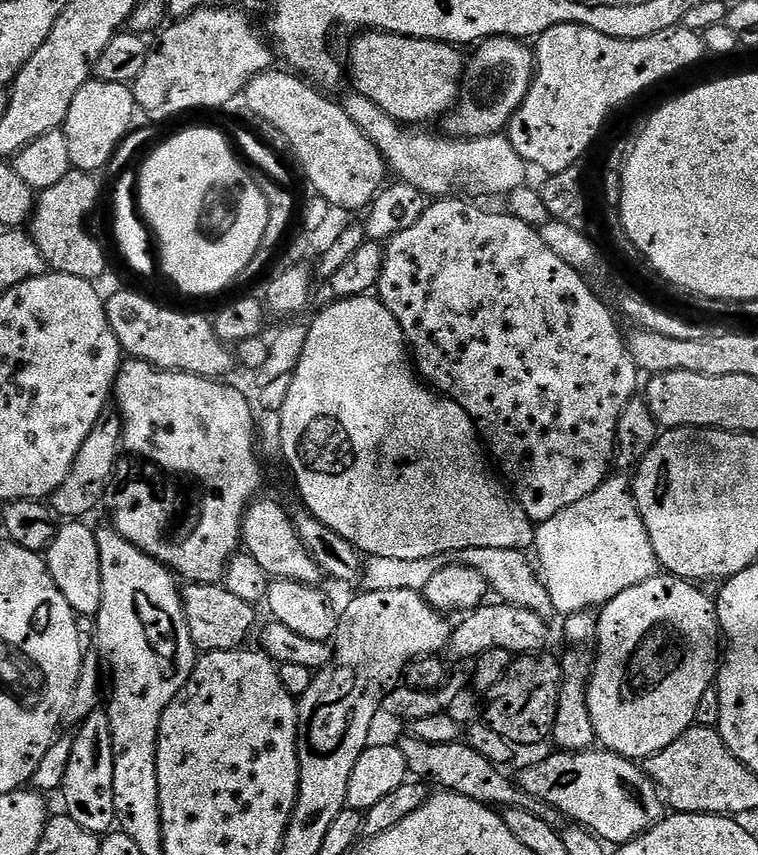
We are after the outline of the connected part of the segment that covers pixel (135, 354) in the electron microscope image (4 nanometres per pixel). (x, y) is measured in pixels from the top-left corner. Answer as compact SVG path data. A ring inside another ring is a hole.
M116 292L106 300L108 321L121 349L133 360L144 360L166 372L189 372L195 376L224 378L234 368L229 345L220 340L211 319L192 312L159 308L148 296L136 292Z

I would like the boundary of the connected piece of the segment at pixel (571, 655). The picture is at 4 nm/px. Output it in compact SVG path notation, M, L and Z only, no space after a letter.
M589 610L576 612L563 621L564 636L572 645L569 646L568 653L560 660L560 669L564 671L564 681L558 698L558 714L554 718L550 740L551 743L556 743L557 749L566 752L586 752L597 743L594 722L590 718L590 706L588 705L588 682L592 679L594 653L598 648L597 619L597 613Z

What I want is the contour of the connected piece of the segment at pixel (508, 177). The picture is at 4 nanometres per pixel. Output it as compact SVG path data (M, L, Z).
M351 94L346 98L343 97L342 103L346 114L354 118L354 122L361 128L365 134L375 142L376 148L380 155L383 156L385 164L393 173L396 172L401 181L409 183L410 186L416 187L423 192L428 198L452 198L457 194L463 194L468 198L480 198L476 196L500 196L507 197L508 193L525 187L529 183L528 172L530 166L514 150L514 146L508 141L507 135L497 134L495 136L473 136L471 138L449 138L447 135L431 136L424 130L413 130L405 126L400 121L390 118L382 106L370 102L370 98L359 94Z

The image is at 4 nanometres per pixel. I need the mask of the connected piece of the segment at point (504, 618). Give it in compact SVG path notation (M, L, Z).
M485 602L463 617L459 625L453 627L452 636L448 639L447 655L457 656L460 660L471 661L481 656L486 650L505 648L513 654L536 654L548 640L548 628L536 612L526 606L510 605L503 602Z

